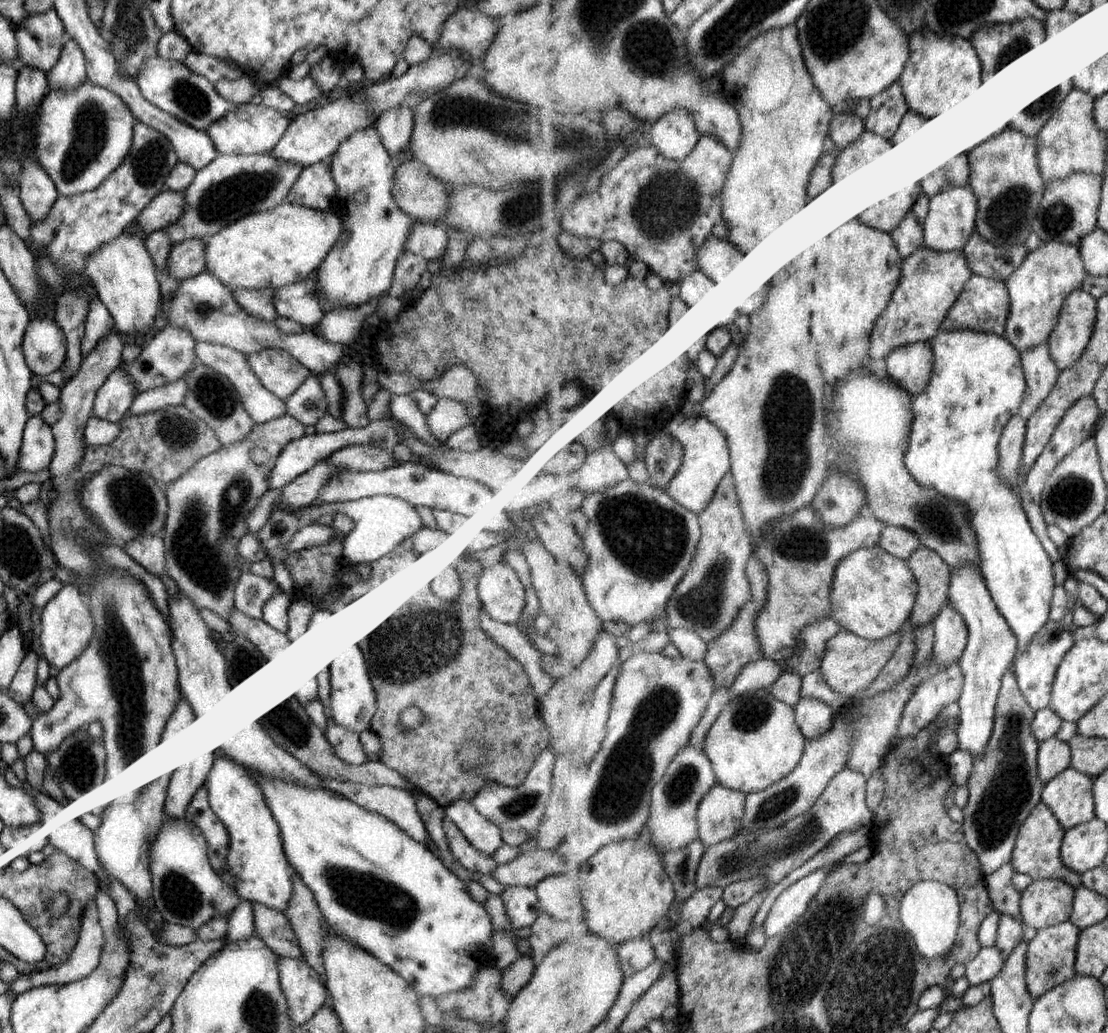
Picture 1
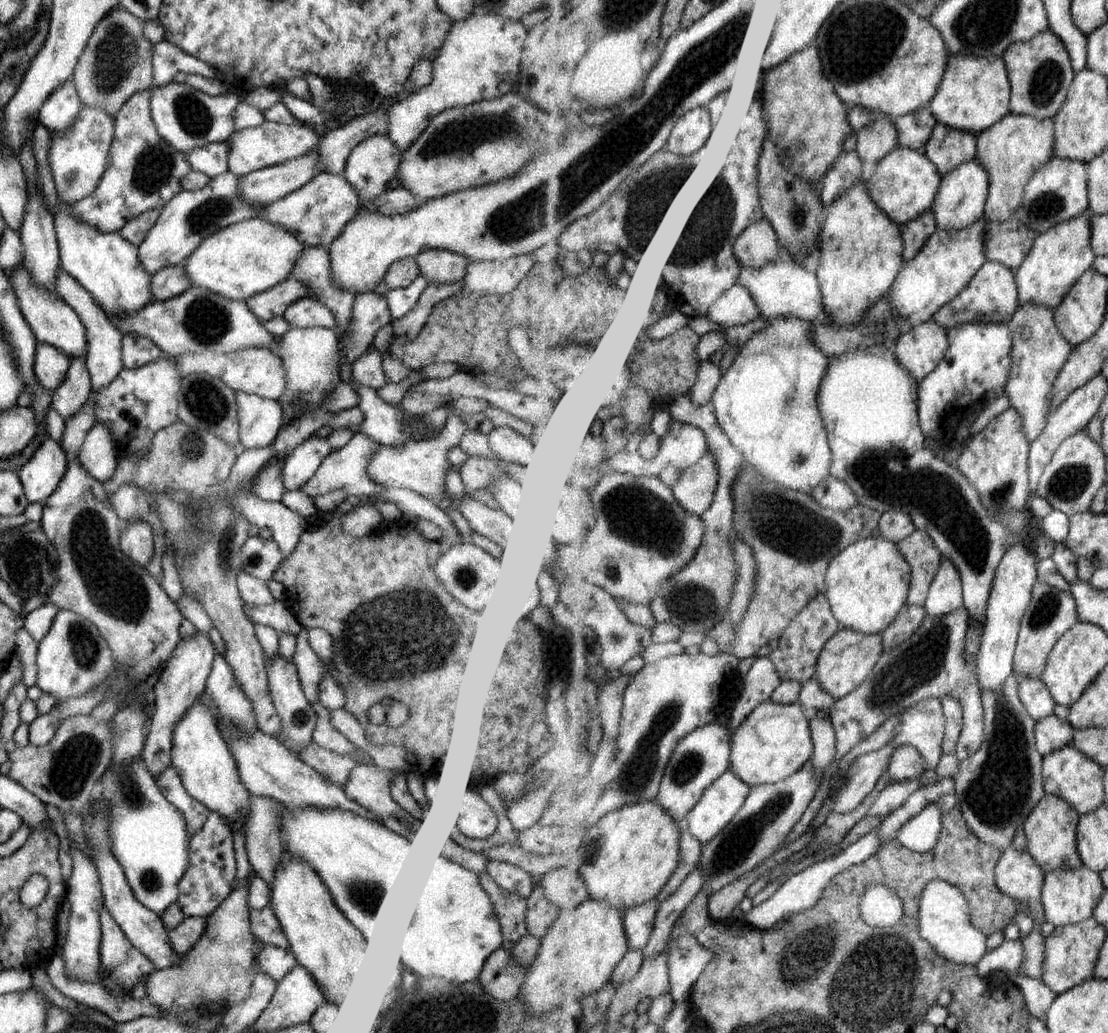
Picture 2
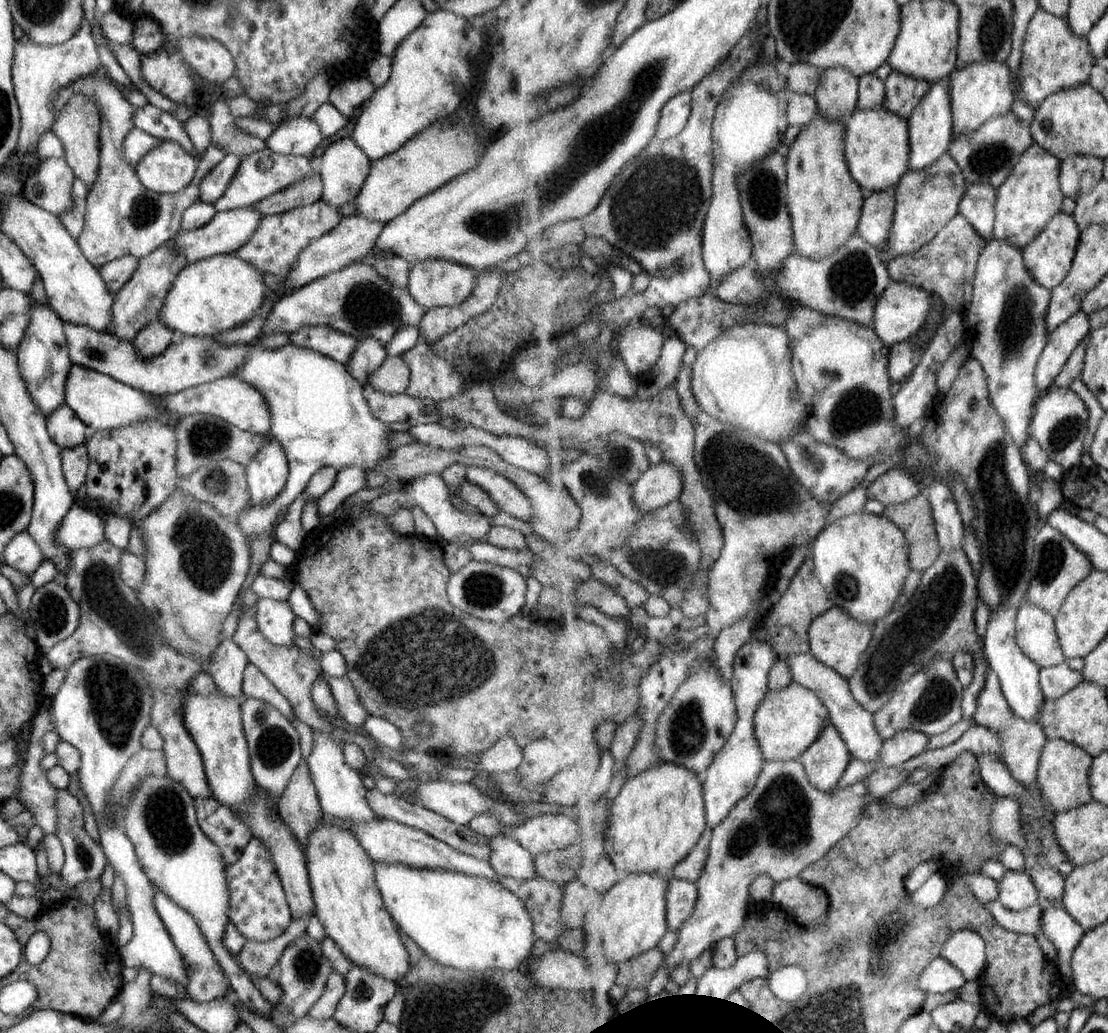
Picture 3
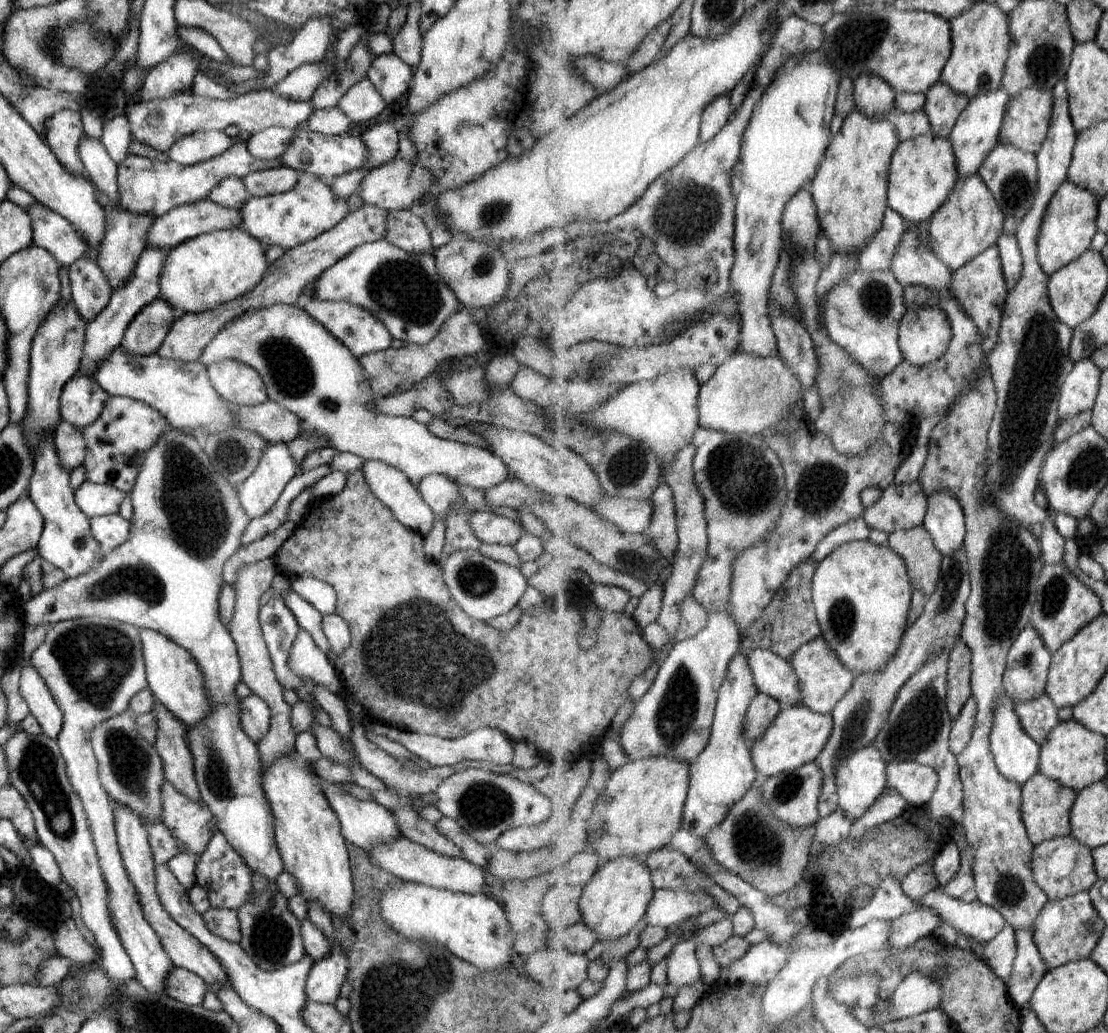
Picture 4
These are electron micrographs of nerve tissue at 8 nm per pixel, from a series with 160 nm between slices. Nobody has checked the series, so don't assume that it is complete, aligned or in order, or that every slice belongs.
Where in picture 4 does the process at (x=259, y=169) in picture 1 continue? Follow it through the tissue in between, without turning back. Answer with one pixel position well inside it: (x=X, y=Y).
(x=102, y=333)

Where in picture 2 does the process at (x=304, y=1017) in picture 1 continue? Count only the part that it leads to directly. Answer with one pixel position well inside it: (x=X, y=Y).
(x=275, y=963)

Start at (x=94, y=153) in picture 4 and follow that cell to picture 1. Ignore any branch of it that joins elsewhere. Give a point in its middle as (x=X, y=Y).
(x=71, y=72)

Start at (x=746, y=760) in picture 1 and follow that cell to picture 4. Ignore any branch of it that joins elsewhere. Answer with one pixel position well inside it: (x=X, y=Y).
(x=798, y=736)

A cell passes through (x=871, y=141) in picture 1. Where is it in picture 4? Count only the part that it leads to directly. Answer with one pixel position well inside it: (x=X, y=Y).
(x=925, y=171)

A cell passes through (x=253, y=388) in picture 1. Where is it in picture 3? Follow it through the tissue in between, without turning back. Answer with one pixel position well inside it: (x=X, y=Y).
(x=266, y=473)

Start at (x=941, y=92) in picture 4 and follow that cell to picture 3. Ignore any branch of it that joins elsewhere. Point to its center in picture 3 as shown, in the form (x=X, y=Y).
(x=905, y=92)

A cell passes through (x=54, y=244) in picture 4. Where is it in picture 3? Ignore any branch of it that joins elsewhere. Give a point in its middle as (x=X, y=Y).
(x=18, y=273)

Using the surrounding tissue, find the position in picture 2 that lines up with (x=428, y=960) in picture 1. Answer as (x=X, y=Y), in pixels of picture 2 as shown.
(x=426, y=945)

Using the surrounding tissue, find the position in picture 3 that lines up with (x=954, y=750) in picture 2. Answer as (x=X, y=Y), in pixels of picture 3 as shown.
(x=963, y=711)

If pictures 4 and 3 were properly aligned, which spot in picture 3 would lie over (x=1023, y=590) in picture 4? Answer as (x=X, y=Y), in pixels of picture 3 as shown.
(x=1028, y=549)

